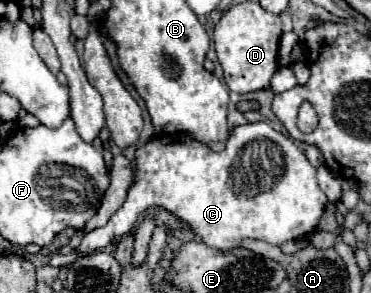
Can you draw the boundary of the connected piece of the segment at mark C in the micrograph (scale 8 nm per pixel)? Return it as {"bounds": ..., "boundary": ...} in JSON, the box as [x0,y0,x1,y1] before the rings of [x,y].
{"bounds":[49,122,327,268],"boundary":[[[255,122],[255,124],[245,124],[237,126],[223,152],[213,152],[205,144],[197,140],[187,140],[187,142],[173,142],[163,146],[163,138],[153,138],[145,146],[137,150],[137,176],[133,186],[129,188],[125,204],[117,210],[117,214],[101,228],[91,230],[83,236],[81,244],[69,252],[69,254],[55,254],[49,260],[49,266],[55,268],[69,268],[73,262],[79,258],[93,254],[111,242],[119,240],[121,236],[129,234],[137,218],[147,212],[151,206],[161,206],[173,214],[177,214],[183,222],[189,224],[189,228],[209,246],[217,250],[231,250],[241,244],[245,238],[257,238],[265,240],[269,244],[283,244],[289,240],[295,240],[299,236],[305,236],[315,230],[325,206],[327,206],[327,196],[317,184],[317,170],[311,166],[307,160],[305,152],[285,134],[273,130],[267,122]]]}

